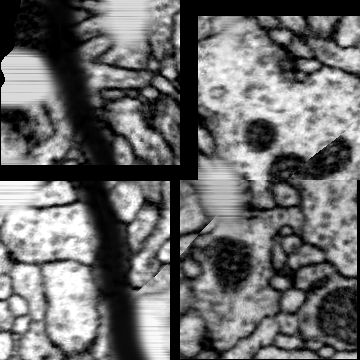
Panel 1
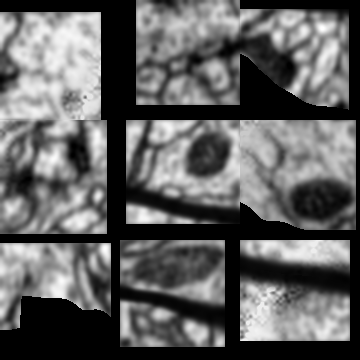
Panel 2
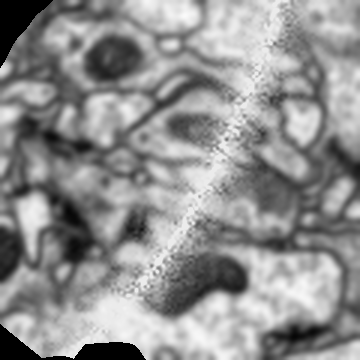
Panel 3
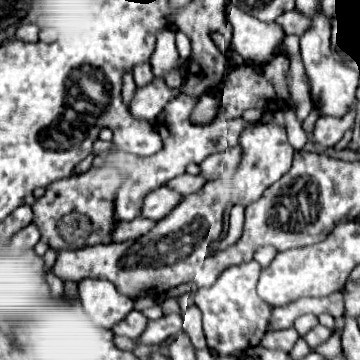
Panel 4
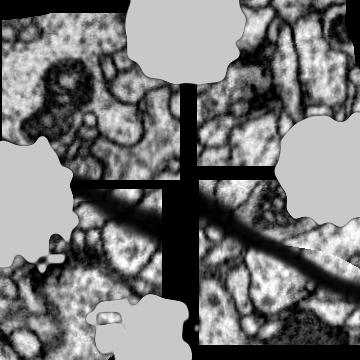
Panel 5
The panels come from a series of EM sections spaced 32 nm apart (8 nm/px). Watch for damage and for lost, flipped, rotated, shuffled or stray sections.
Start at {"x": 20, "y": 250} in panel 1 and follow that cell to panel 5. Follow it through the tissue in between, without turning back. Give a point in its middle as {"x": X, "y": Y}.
{"x": 284, "y": 275}

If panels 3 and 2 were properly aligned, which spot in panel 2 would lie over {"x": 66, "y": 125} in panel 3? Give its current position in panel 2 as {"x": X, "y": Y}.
{"x": 220, "y": 68}

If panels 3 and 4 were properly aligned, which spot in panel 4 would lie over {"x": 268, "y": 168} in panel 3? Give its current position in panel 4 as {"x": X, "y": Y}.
{"x": 97, "y": 244}

